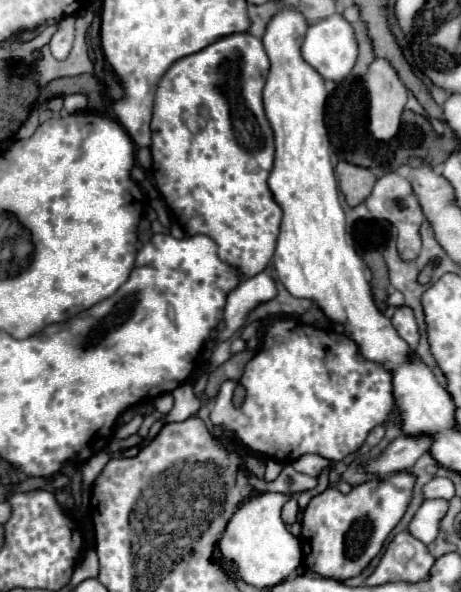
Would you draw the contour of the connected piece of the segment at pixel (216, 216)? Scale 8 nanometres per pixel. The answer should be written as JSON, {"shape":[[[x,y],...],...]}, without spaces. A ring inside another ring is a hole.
{"shape":[[[236,32],[216,40],[204,50],[180,58],[160,78],[154,94],[152,110],[152,170],[154,180],[172,210],[176,222],[186,234],[204,234],[218,246],[218,256],[240,272],[242,278],[252,278],[264,272],[276,248],[282,210],[268,190],[268,174],[274,160],[274,138],[262,108],[262,88],[268,76],[268,56],[262,40],[248,32]],[[254,156],[258,172],[246,172],[246,160]]]}

